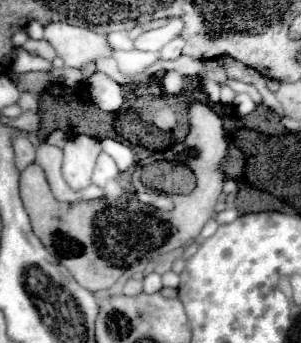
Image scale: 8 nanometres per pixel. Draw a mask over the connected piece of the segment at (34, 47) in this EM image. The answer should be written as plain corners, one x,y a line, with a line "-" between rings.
29,39
25,43
25,49
29,49
29,53
35,53
35,55
41,55
45,59
53,59
55,57
55,51
51,49
51,45
47,41
33,41

